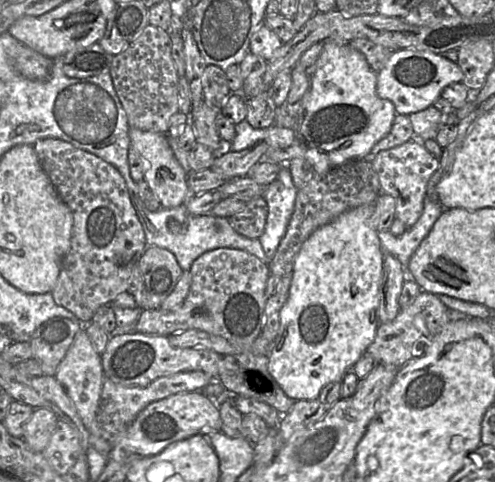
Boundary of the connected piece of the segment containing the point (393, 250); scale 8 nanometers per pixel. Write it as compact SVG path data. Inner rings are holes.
M425 197L422 215L402 235L394 236L389 230L378 232L383 254L394 255L400 261L403 269L406 270L411 256L444 210L439 202L433 202Z

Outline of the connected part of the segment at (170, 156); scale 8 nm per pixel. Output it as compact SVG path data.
M129 127L130 145L137 151L143 161L144 179L152 193L160 202L161 208L175 208L182 205L189 196L187 173L176 159L169 145L166 134L143 131Z

